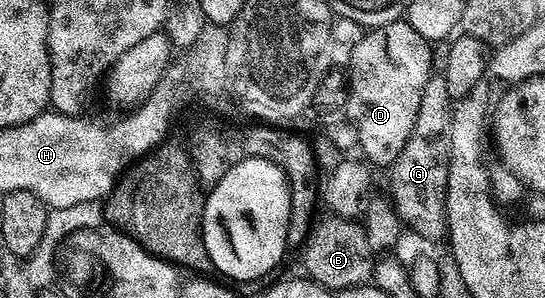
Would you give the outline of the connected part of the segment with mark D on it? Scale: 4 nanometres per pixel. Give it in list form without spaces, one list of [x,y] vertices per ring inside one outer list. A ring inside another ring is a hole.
[[[399,19],[391,23],[391,25],[379,25],[371,28],[365,35],[361,42],[353,46],[349,50],[350,53],[350,69],[348,68],[348,82],[349,82],[349,97],[344,108],[345,115],[350,116],[350,121],[354,124],[354,129],[358,132],[358,145],[362,148],[361,156],[366,158],[373,166],[386,165],[386,167],[393,166],[394,160],[398,158],[400,153],[404,151],[404,145],[408,143],[412,135],[412,129],[416,123],[416,111],[420,111],[420,95],[424,95],[424,83],[428,83],[428,79],[432,75],[430,69],[434,65],[434,57],[430,54],[432,49],[431,42],[426,41],[421,35],[410,26],[405,19]]]

